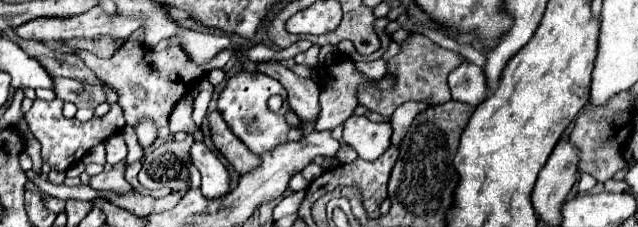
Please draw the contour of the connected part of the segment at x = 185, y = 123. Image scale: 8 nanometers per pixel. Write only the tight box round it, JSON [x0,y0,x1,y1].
[169,94,203,142]

